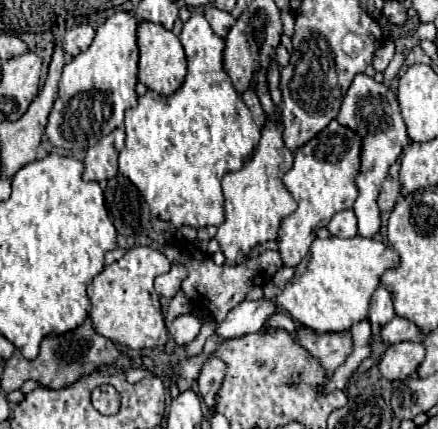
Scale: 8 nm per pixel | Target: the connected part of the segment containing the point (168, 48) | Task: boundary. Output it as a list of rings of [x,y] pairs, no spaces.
[[[141,22],[137,28],[137,44],[139,44],[139,82],[143,82],[149,90],[155,90],[163,96],[171,96],[183,84],[187,76],[187,60],[179,38],[171,32],[161,28],[161,24]]]

